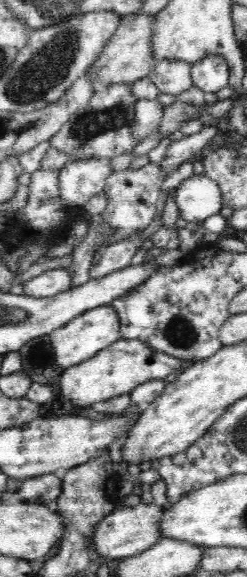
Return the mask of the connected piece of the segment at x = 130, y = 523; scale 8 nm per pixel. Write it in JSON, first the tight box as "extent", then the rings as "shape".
{"extent":[92,502,165,560],"shape":[[[153,502],[151,504],[139,503],[132,507],[115,508],[109,516],[103,518],[95,527],[92,536],[92,548],[99,556],[106,557],[109,560],[122,560],[125,557],[141,554],[164,537],[163,534],[160,534],[160,518],[164,508],[165,505],[157,506]]]}

